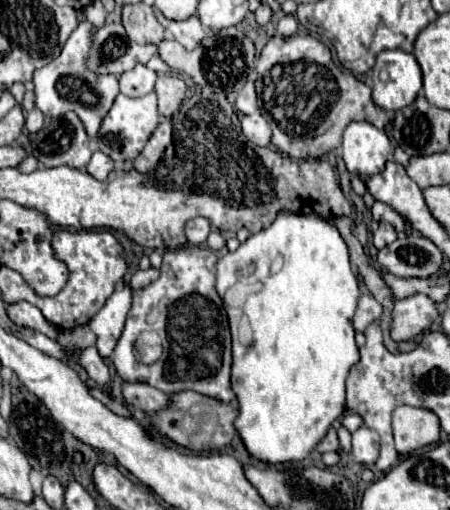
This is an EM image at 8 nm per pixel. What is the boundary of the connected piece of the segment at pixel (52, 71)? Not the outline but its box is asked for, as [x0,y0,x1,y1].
[33,19,119,139]

